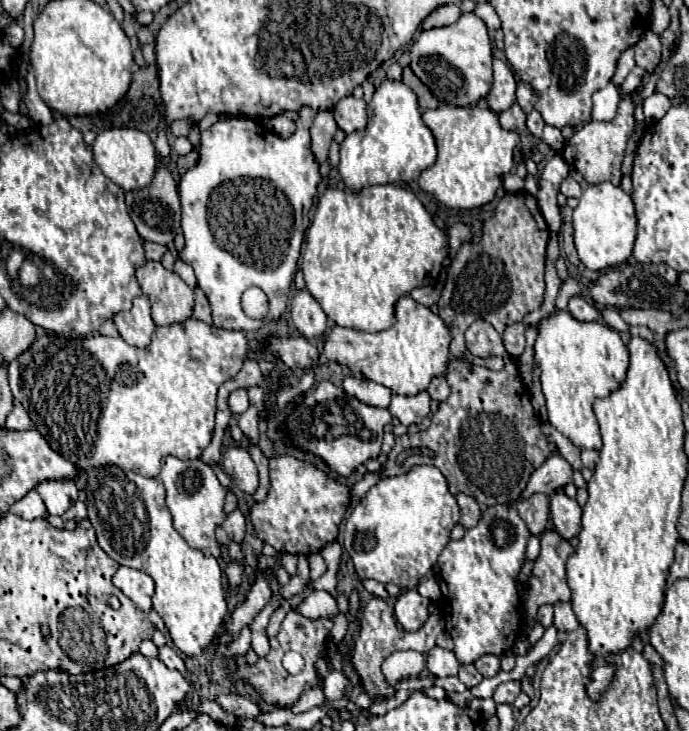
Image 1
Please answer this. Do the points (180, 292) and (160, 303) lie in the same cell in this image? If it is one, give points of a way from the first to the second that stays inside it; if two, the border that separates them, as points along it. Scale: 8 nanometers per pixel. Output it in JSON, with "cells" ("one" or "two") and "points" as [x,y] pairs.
{"cells":"one","points":[[170,301]]}

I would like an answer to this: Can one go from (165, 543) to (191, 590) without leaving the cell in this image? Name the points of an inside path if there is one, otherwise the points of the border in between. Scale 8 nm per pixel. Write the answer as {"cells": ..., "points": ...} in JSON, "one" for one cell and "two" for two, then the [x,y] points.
{"cells":"one","points":[[176,569]]}

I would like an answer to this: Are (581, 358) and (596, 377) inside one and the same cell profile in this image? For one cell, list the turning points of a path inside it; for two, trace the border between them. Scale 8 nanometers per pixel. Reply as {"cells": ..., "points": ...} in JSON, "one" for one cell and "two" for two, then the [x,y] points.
{"cells":"one","points":[[589,367]]}

